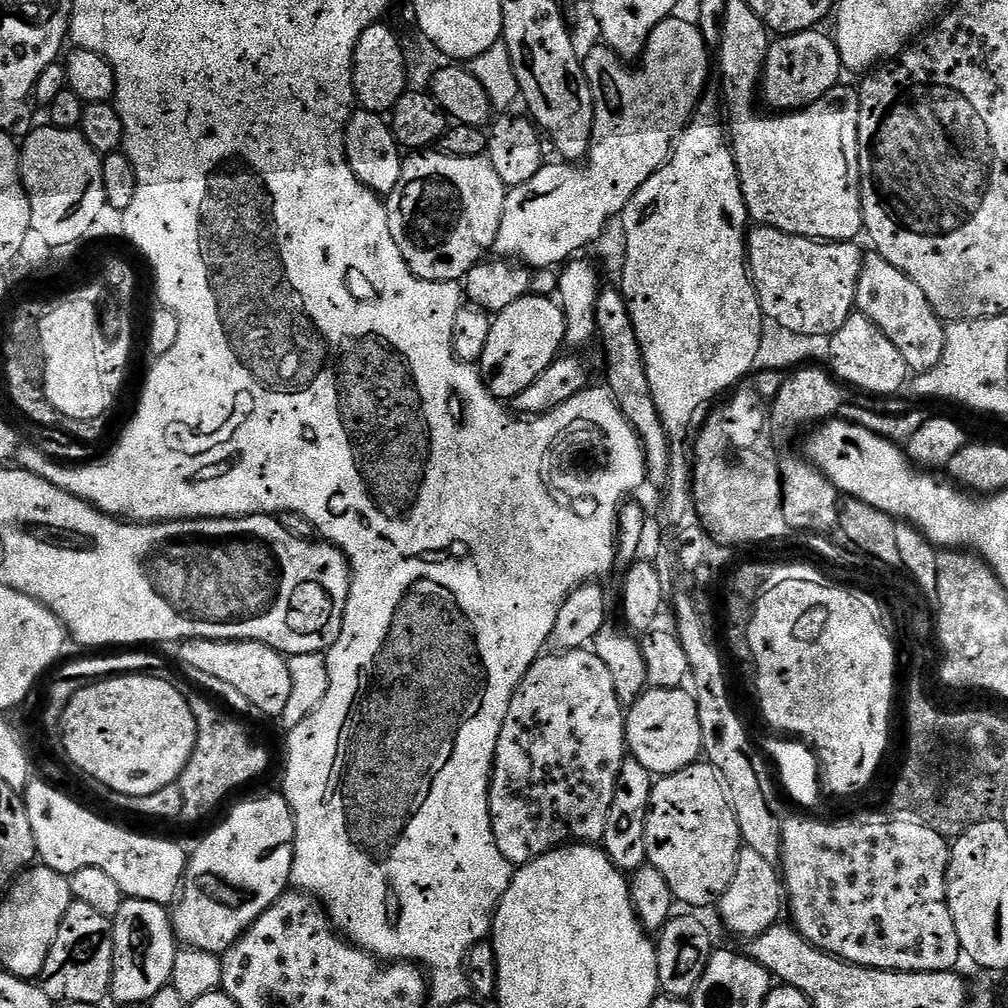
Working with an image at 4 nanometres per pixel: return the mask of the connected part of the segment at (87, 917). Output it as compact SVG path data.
M73 900L62 918L62 926L58 926L58 934L54 938L54 946L50 946L46 966L40 971L40 988L60 1006L66 1003L99 1006L104 999L109 999L113 966L112 920L86 906L86 902Z

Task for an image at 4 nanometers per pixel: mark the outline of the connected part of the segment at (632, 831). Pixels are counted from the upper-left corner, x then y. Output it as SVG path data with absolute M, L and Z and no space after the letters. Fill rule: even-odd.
M631 754L625 755L622 762L622 770L618 770L618 786L614 786L614 802L610 802L610 814L606 814L606 830L602 847L604 853L610 858L610 862L614 862L614 866L619 872L630 874L634 870L638 870L644 864L648 863L648 851L646 850L646 814L650 806L650 794L654 777L650 770L646 770L646 766L642 766L642 762L638 762Z

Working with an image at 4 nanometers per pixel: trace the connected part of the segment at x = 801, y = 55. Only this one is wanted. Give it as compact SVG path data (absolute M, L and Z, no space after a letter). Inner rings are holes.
M824 30L795 32L792 36L780 36L768 45L768 57L762 77L762 100L777 113L794 112L809 108L818 98L841 83L842 65L835 39Z

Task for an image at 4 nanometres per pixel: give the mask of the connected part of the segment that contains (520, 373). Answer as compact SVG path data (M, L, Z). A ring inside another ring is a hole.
M529 294L518 298L510 306L506 306L501 312L495 313L490 326L490 338L486 338L486 350L482 350L478 361L478 371L484 380L484 385L490 390L490 394L501 402L511 401L513 396L522 394L546 366L555 362L558 353L564 343L564 316L563 310L555 299L547 300L544 296Z

